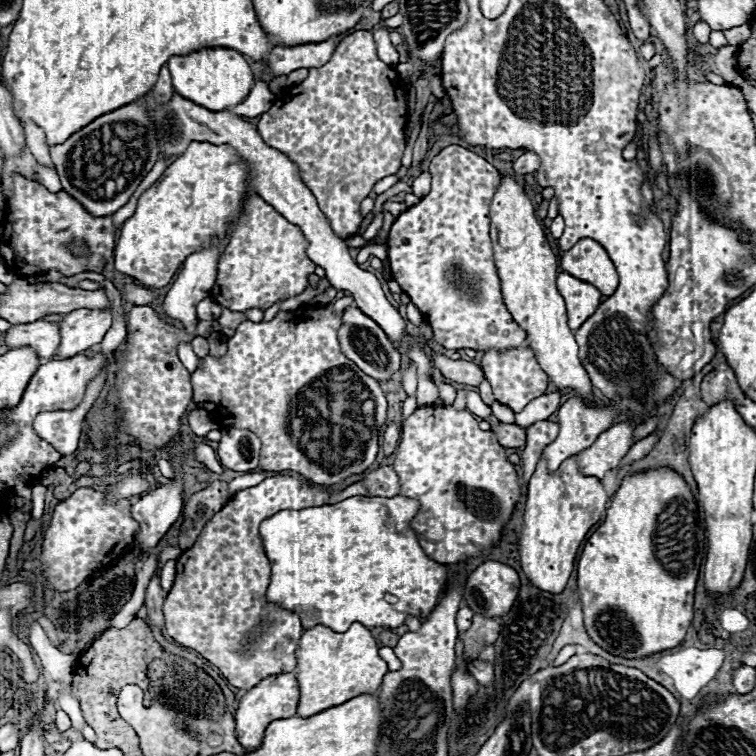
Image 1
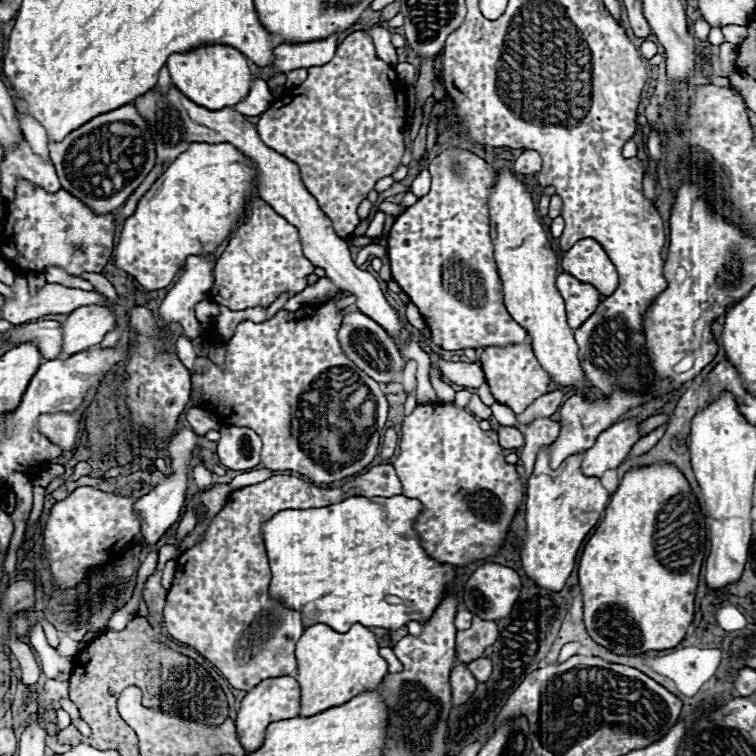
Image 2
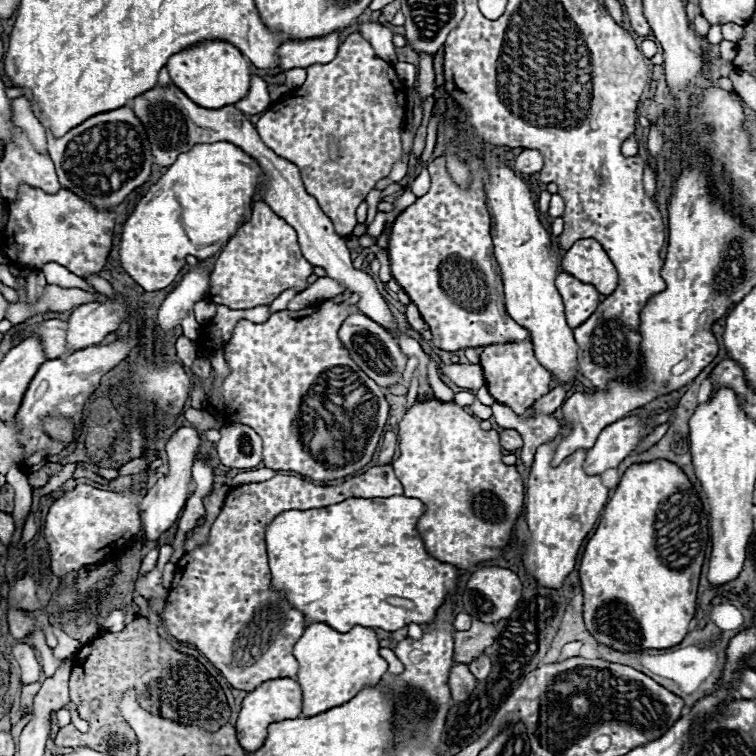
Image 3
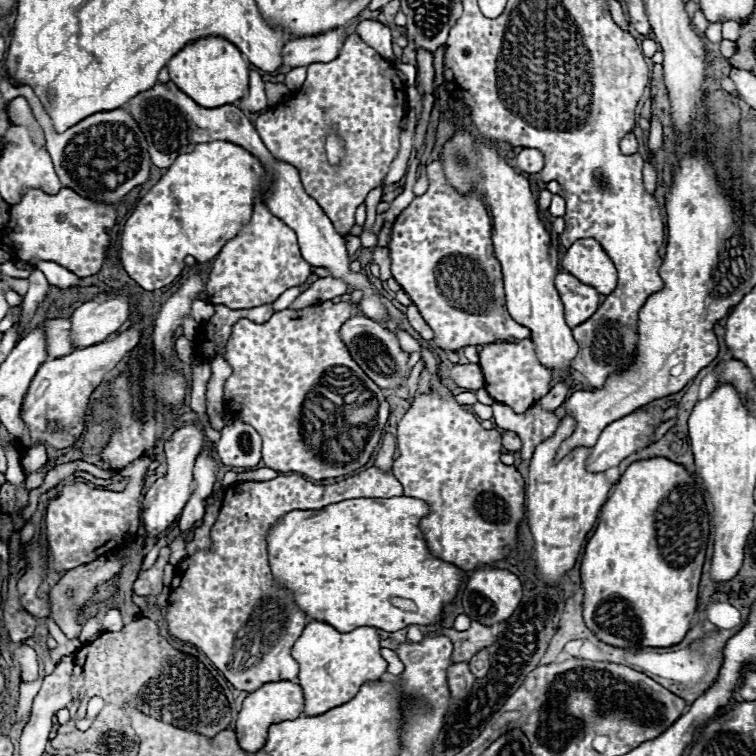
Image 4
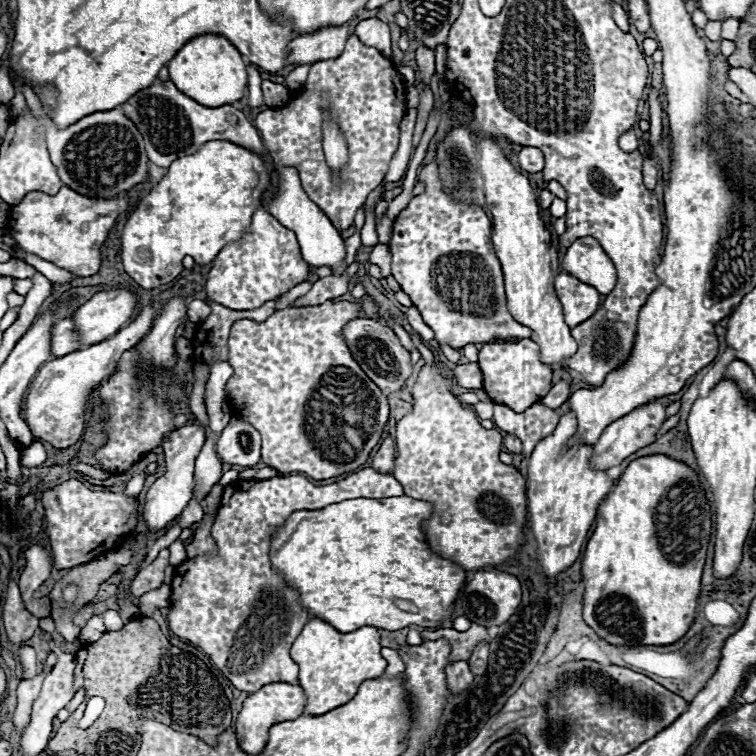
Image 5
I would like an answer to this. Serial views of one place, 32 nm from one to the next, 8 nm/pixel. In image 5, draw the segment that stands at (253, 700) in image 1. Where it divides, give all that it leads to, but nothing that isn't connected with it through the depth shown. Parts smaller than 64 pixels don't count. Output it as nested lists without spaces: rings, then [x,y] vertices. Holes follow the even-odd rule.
[[[274,682],[274,684],[262,686],[258,692],[250,694],[244,700],[244,706],[242,706],[240,714],[238,714],[238,720],[236,720],[236,736],[238,736],[240,748],[246,754],[258,754],[258,752],[262,752],[262,748],[266,746],[266,740],[268,740],[268,728],[272,724],[298,718],[302,714],[304,706],[306,706],[306,696],[304,696],[304,690],[298,684]]]

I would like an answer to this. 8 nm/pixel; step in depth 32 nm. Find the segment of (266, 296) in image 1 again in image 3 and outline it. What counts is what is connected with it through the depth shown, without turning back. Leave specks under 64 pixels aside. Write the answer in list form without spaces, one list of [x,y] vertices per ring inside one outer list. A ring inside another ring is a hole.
[[[254,200],[250,220],[246,220],[228,240],[214,264],[208,300],[232,310],[270,306],[284,290],[294,288],[296,292],[302,292],[308,286],[306,278],[312,274],[312,268],[314,266],[300,252],[296,230],[276,216],[266,202]]]

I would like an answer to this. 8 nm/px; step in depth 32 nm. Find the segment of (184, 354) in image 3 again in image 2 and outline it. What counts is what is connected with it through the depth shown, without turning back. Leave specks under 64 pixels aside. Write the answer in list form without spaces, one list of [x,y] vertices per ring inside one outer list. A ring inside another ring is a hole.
[[[180,338],[180,340],[176,342],[176,352],[178,352],[178,358],[182,360],[182,364],[192,372],[192,370],[194,370],[194,362],[196,362],[198,356],[196,356],[196,352],[194,352],[190,340]]]

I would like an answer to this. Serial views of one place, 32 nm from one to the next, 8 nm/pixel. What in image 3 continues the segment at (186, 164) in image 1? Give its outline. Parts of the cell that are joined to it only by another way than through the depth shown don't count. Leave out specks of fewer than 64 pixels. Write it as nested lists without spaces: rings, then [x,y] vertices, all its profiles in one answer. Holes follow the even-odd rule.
[[[230,142],[194,144],[192,150],[180,154],[176,162],[168,166],[168,170],[160,176],[160,180],[150,186],[150,190],[138,200],[134,212],[124,222],[118,246],[120,266],[144,290],[166,288],[184,268],[184,260],[188,254],[198,256],[200,260],[214,256],[230,240],[230,236],[234,236],[242,222],[250,218],[250,204],[258,192],[260,174],[262,172],[256,160],[246,156]]]

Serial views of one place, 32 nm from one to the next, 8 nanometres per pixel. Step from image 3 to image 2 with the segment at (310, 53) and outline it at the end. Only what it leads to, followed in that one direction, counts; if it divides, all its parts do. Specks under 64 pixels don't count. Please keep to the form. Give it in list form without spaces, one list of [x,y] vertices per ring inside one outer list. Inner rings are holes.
[[[328,36],[326,40],[304,42],[304,44],[280,44],[272,52],[272,70],[276,74],[288,74],[298,68],[312,68],[328,64],[336,52],[338,36]]]

